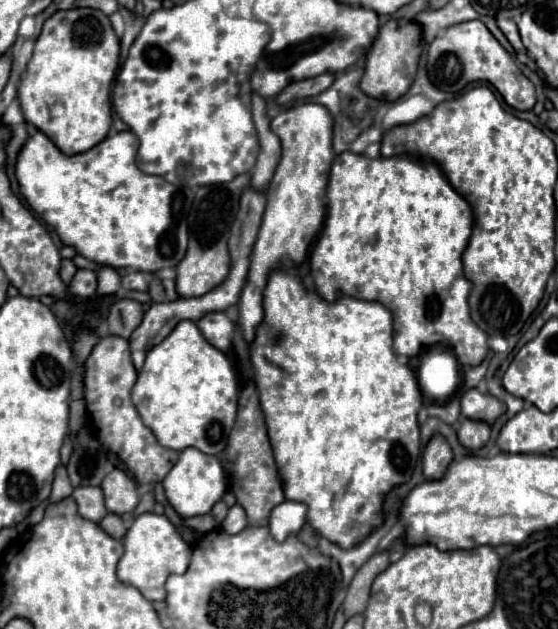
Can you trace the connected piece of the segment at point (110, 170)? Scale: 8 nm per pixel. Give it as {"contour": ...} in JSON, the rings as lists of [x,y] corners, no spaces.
{"contour":[[[36,131],[34,135],[30,135],[26,139],[26,143],[22,145],[18,157],[16,157],[16,179],[18,179],[18,185],[20,185],[20,193],[24,195],[24,199],[28,201],[28,205],[32,207],[34,213],[38,213],[56,233],[58,237],[62,239],[64,245],[70,245],[76,249],[76,253],[82,253],[82,257],[90,259],[90,261],[96,261],[100,265],[110,265],[110,267],[132,267],[136,271],[158,271],[162,267],[176,267],[178,261],[182,261],[182,257],[186,255],[186,245],[188,245],[188,227],[186,227],[186,213],[190,211],[192,207],[192,199],[194,199],[194,193],[188,189],[188,187],[176,187],[168,181],[164,181],[162,177],[156,177],[156,175],[146,175],[142,173],[138,167],[136,167],[136,151],[138,151],[138,137],[130,131],[120,131],[120,133],[114,133],[110,137],[106,137],[102,143],[98,143],[96,147],[88,149],[86,153],[78,153],[78,155],[64,155],[42,131]]]}

